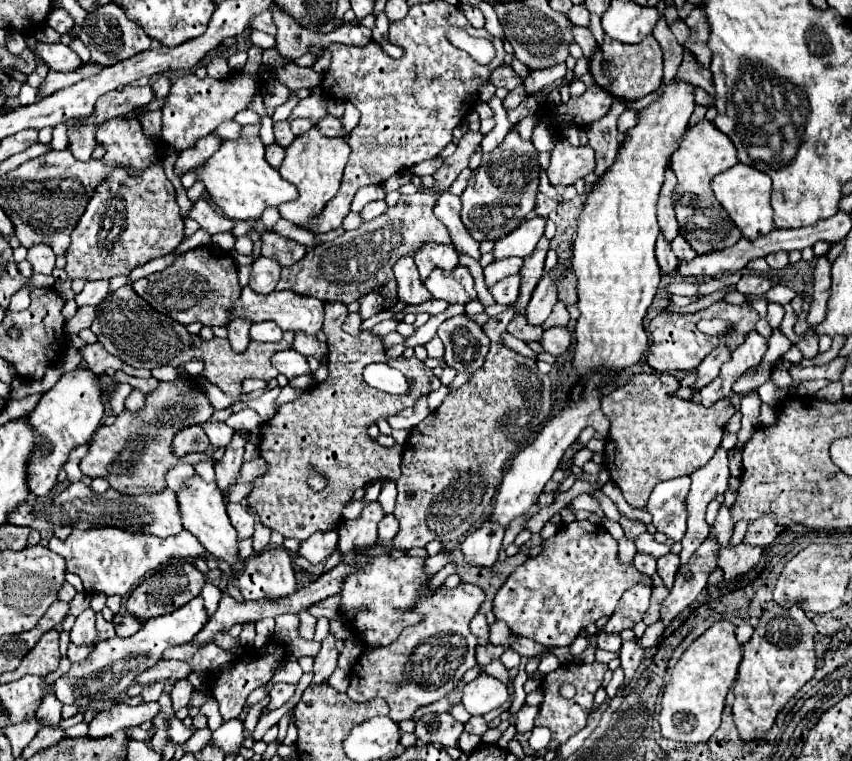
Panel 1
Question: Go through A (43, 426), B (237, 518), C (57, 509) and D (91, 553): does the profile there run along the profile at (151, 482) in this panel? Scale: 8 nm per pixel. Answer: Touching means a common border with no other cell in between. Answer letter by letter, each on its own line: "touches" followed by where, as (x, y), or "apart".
A: touches (94, 432)
B: apart
C: touches (136, 494)
D: apart

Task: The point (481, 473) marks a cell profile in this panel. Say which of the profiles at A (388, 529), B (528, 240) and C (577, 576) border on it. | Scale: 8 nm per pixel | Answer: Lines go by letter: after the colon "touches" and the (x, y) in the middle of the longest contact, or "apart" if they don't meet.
A: touches (398, 525)
B: touches (534, 248)
C: apart

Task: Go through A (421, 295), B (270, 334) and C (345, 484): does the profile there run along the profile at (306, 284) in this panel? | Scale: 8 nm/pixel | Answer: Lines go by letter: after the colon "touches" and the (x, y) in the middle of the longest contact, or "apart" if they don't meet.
A: touches (393, 272)
B: apart
C: touches (337, 301)

